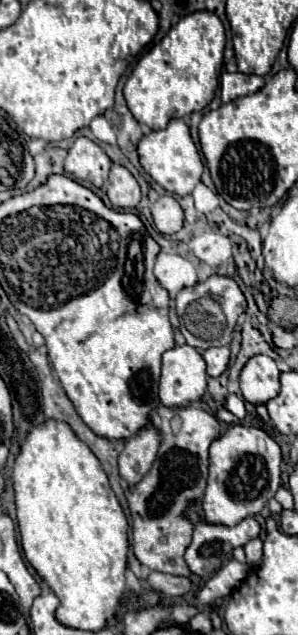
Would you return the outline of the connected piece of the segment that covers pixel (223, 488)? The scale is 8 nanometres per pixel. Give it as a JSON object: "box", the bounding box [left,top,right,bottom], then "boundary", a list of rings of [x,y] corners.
{"box":[202,423,282,525],"boundary":[[[240,423],[228,425],[228,429],[210,445],[210,475],[202,499],[206,521],[236,525],[238,521],[256,515],[268,499],[276,495],[282,483],[280,461],[280,445],[264,429]]]}

